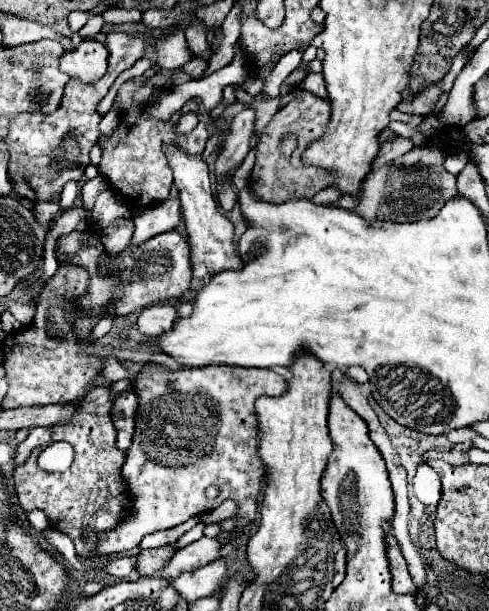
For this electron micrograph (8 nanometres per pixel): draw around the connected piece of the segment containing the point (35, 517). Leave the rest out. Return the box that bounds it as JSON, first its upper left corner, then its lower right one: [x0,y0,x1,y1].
[27,510,51,532]

